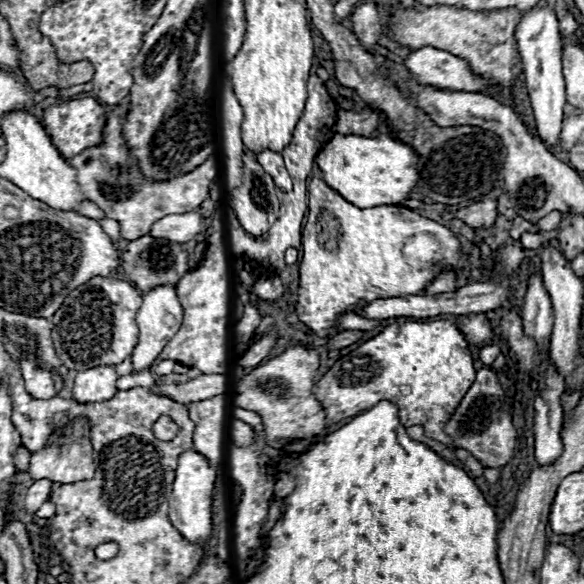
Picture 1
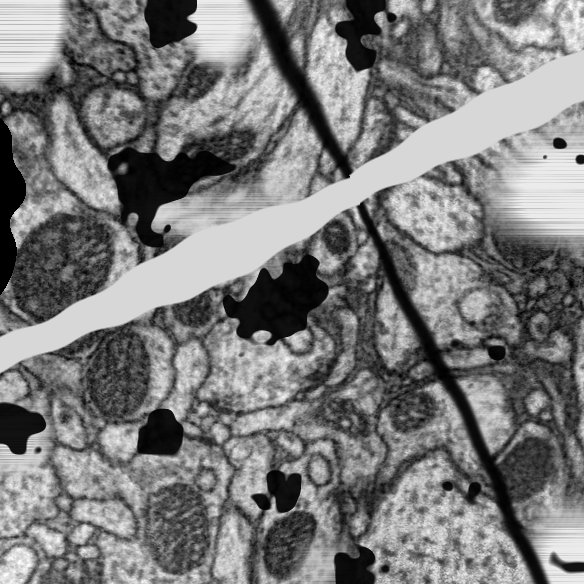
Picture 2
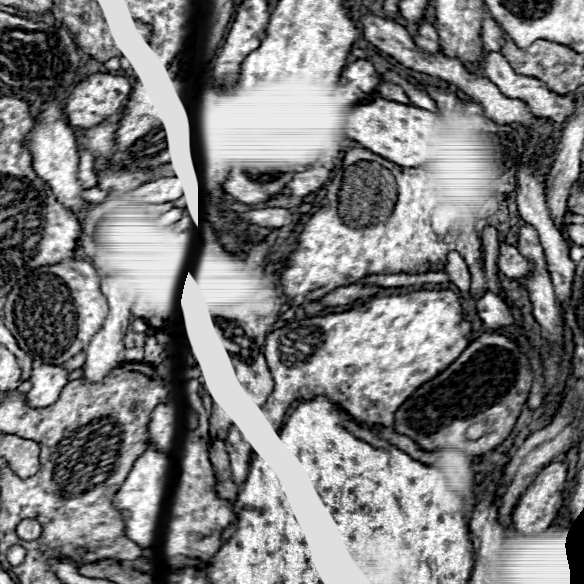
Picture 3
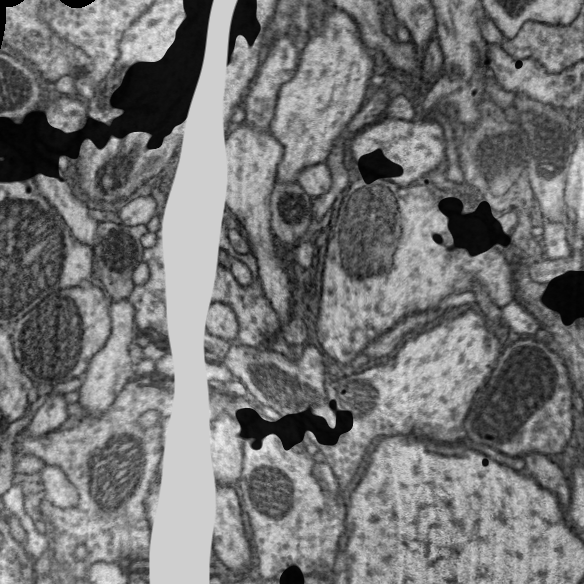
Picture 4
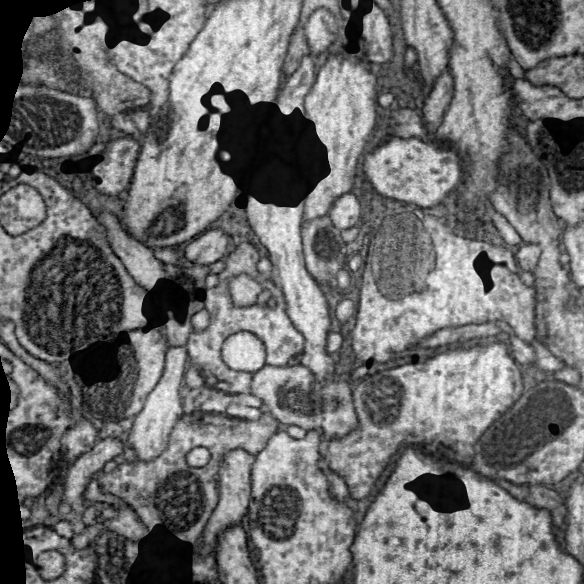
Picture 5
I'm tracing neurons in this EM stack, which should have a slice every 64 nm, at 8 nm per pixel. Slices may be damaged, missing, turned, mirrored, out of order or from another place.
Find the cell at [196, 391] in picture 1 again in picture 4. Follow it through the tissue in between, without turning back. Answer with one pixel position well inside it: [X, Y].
[278, 384]

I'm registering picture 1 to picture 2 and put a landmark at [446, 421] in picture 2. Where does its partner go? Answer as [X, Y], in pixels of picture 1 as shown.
[388, 379]

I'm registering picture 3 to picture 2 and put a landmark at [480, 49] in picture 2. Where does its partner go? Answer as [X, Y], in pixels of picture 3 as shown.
[484, 32]

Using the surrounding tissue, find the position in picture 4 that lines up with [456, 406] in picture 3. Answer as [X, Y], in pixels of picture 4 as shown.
[516, 406]

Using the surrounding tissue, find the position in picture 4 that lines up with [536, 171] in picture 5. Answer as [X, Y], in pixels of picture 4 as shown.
[513, 144]

